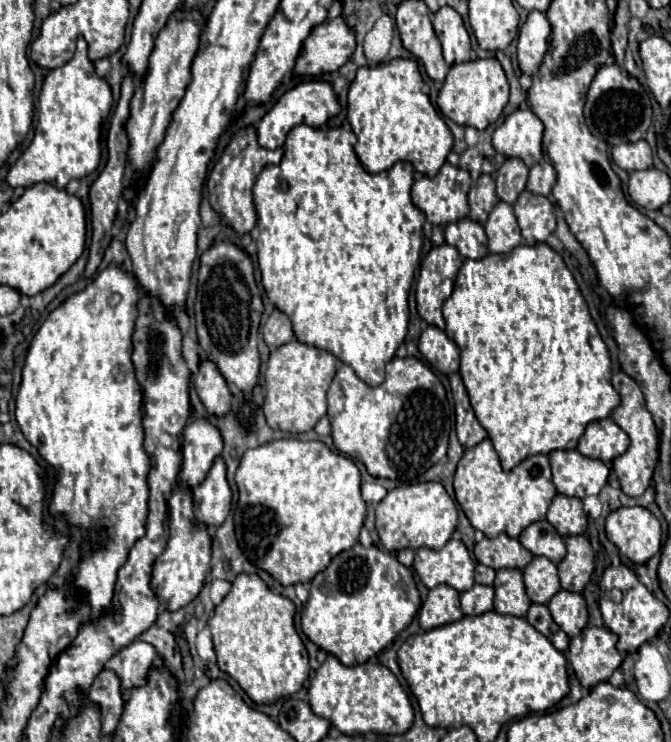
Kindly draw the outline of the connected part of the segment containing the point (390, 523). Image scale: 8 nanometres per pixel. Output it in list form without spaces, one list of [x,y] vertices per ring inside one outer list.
[[[422,482],[410,486],[398,486],[386,494],[376,508],[376,530],[382,546],[398,552],[402,548],[418,550],[420,546],[442,548],[458,524],[458,510],[440,482]]]

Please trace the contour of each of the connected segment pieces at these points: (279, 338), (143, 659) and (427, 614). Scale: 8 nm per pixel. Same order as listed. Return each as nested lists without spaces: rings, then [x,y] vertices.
[[[274,308],[274,312],[268,316],[266,324],[262,326],[262,334],[264,334],[264,340],[266,340],[266,344],[270,348],[276,348],[276,346],[282,346],[284,342],[292,342],[294,340],[292,322],[278,308]]]
[[[134,640],[126,648],[122,648],[118,654],[114,654],[106,662],[106,668],[118,674],[118,678],[122,680],[122,690],[130,690],[146,682],[146,676],[154,658],[156,658],[156,648],[152,644]]]
[[[440,584],[428,592],[426,602],[420,608],[420,628],[432,630],[460,620],[460,592],[448,584]]]

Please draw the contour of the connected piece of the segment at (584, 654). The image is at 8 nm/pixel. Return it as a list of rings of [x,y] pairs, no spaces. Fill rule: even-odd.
[[[586,626],[570,640],[568,660],[584,688],[606,682],[622,664],[622,654],[616,650],[618,636],[608,628]]]

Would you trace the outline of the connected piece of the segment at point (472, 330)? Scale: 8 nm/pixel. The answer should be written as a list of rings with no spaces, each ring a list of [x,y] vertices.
[[[538,242],[534,246],[520,244],[508,254],[488,254],[480,260],[466,260],[454,282],[454,292],[444,302],[444,320],[446,320],[446,334],[460,348],[460,376],[468,390],[472,408],[476,412],[478,422],[486,428],[486,432],[500,456],[504,470],[512,470],[524,458],[534,456],[534,454],[550,454],[552,450],[574,450],[578,446],[580,436],[584,434],[584,428],[594,420],[602,420],[602,418],[610,416],[612,410],[620,404],[620,396],[610,384],[610,376],[612,376],[610,374],[610,354],[588,312],[586,300],[582,298],[580,288],[578,288],[572,272],[568,270],[568,266],[564,264],[562,256],[544,242]]]

